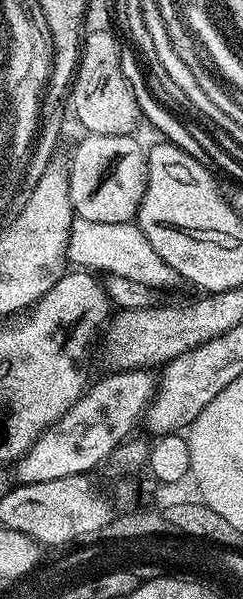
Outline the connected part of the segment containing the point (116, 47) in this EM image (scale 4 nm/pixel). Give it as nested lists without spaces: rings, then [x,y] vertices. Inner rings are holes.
[[[86,32],[81,47],[81,60],[77,63],[77,75],[71,90],[71,113],[89,135],[115,135],[131,137],[143,125],[141,108],[131,91],[129,81],[123,79],[121,66],[122,42],[117,42],[116,32]]]

